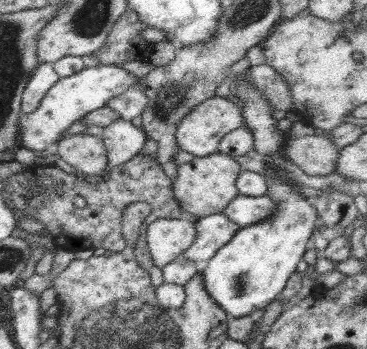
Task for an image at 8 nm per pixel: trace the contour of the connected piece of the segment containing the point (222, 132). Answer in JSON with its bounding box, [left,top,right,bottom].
[176,96,244,157]

